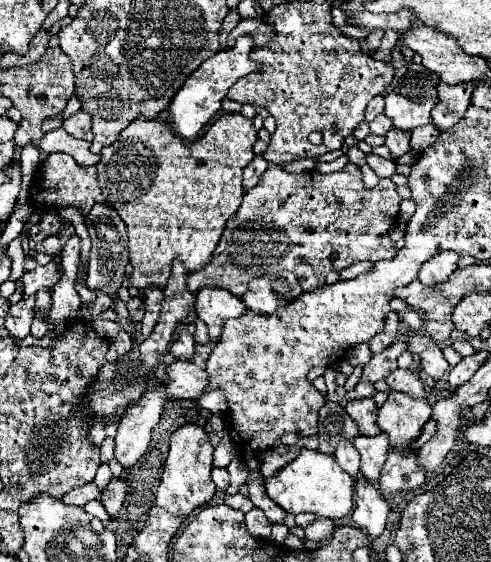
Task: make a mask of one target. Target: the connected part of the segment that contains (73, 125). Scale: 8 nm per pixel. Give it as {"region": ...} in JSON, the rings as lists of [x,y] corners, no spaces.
{"region":[[[82,109],[76,115],[72,115],[70,119],[66,119],[62,129],[66,133],[70,133],[72,137],[76,137],[76,139],[84,139],[84,141],[92,141],[94,139],[94,135],[90,131],[92,129],[92,117]]]}

